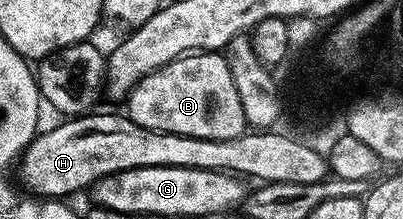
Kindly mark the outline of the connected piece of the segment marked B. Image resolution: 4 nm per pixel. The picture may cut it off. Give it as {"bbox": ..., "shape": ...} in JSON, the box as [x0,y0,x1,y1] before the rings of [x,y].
{"bbox":[126,51,247,139],"shape":[[[196,51],[149,73],[130,94],[126,109],[138,126],[194,138],[230,139],[240,136],[247,122],[227,61],[218,51]]]}

